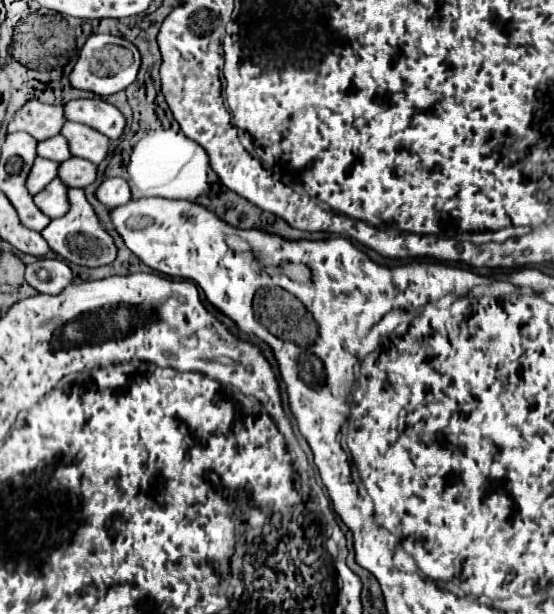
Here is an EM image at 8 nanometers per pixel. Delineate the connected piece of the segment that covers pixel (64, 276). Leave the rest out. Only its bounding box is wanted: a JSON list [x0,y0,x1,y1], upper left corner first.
[25,259,71,295]

